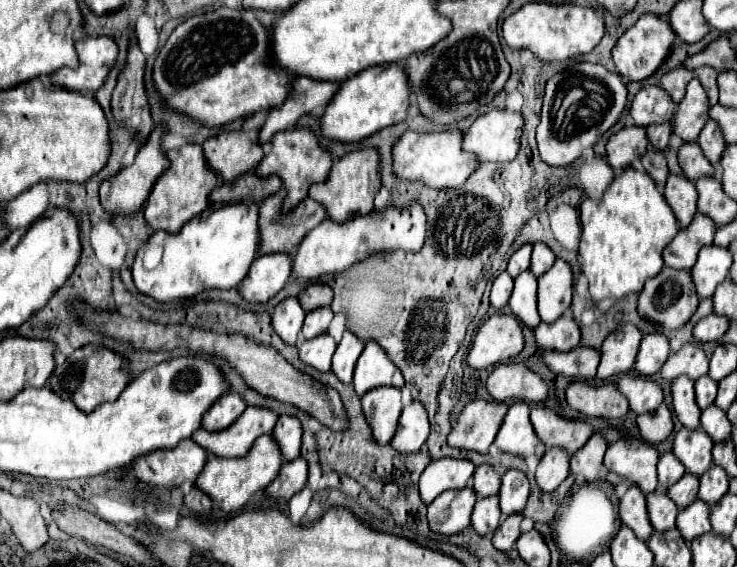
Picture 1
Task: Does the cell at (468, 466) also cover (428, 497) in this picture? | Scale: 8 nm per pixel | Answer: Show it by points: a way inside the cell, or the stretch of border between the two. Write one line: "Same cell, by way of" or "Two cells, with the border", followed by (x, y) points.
Same cell, by way of (452, 484), (431, 490)

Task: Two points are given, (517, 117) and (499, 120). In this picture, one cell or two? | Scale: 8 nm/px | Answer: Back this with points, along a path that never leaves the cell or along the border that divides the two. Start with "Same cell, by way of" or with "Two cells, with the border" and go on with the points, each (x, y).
Same cell, by way of (508, 119)

